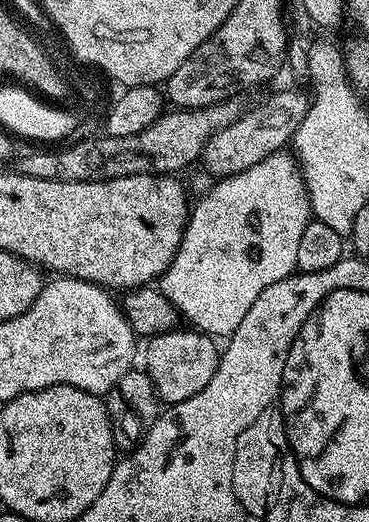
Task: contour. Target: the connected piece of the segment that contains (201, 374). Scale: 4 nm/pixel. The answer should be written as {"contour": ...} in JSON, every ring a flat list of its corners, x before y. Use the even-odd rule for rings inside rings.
{"contour":[[198,330,179,331,160,332,146,341,145,371,160,401,167,406,185,402,185,398,193,398,193,394,205,390,205,386,209,386,209,378,213,378,217,370,221,355,220,349,215,349,216,341,207,333]]}

